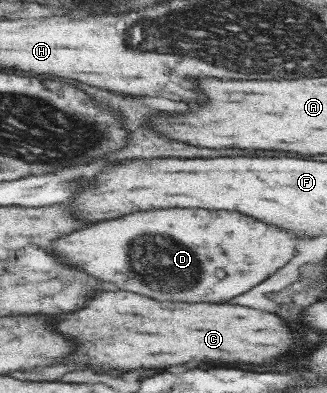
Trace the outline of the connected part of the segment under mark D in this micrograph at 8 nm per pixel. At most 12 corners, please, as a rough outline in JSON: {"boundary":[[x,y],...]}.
{"boundary":[[133,212],[56,257],[160,302],[226,302],[306,238],[238,212]]}

